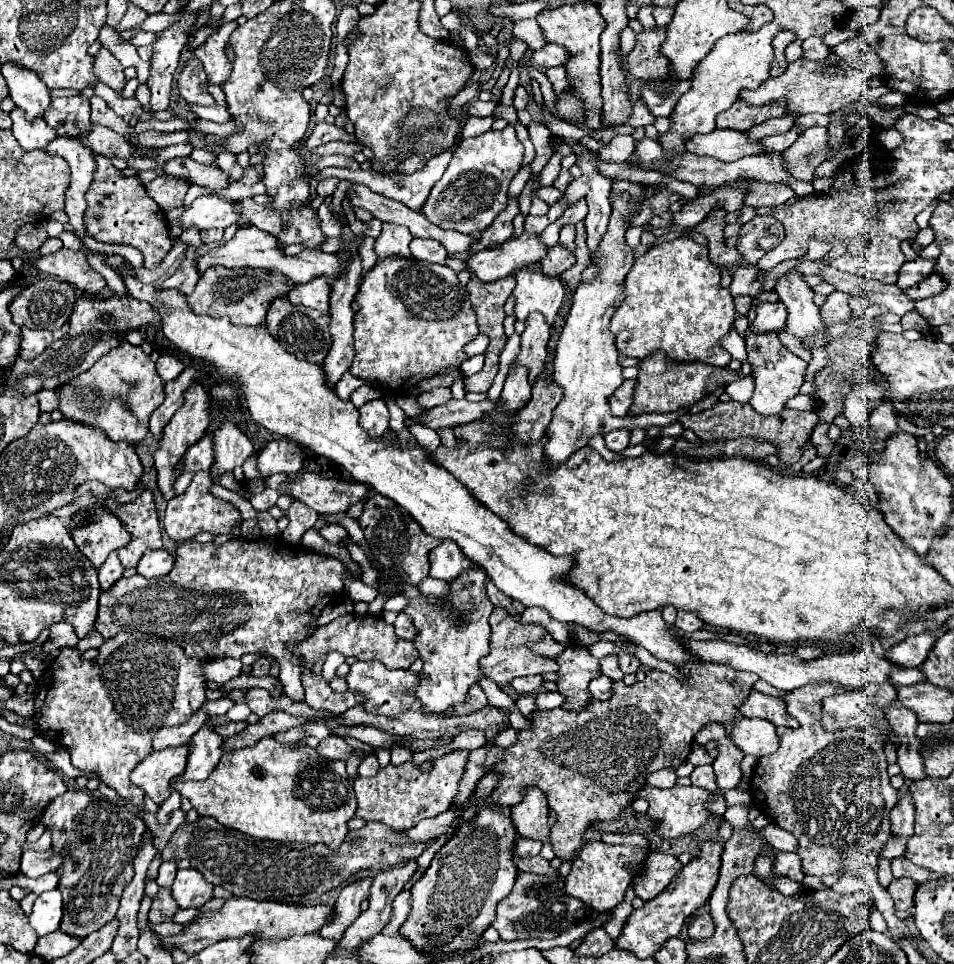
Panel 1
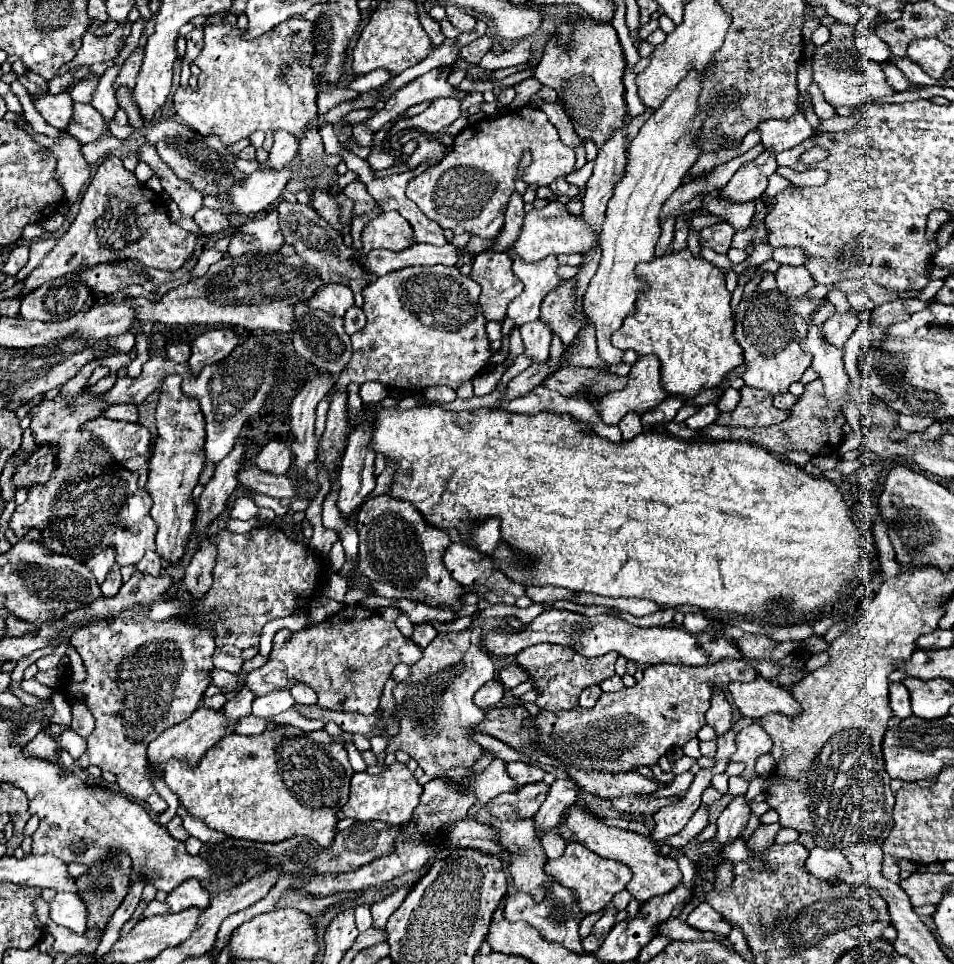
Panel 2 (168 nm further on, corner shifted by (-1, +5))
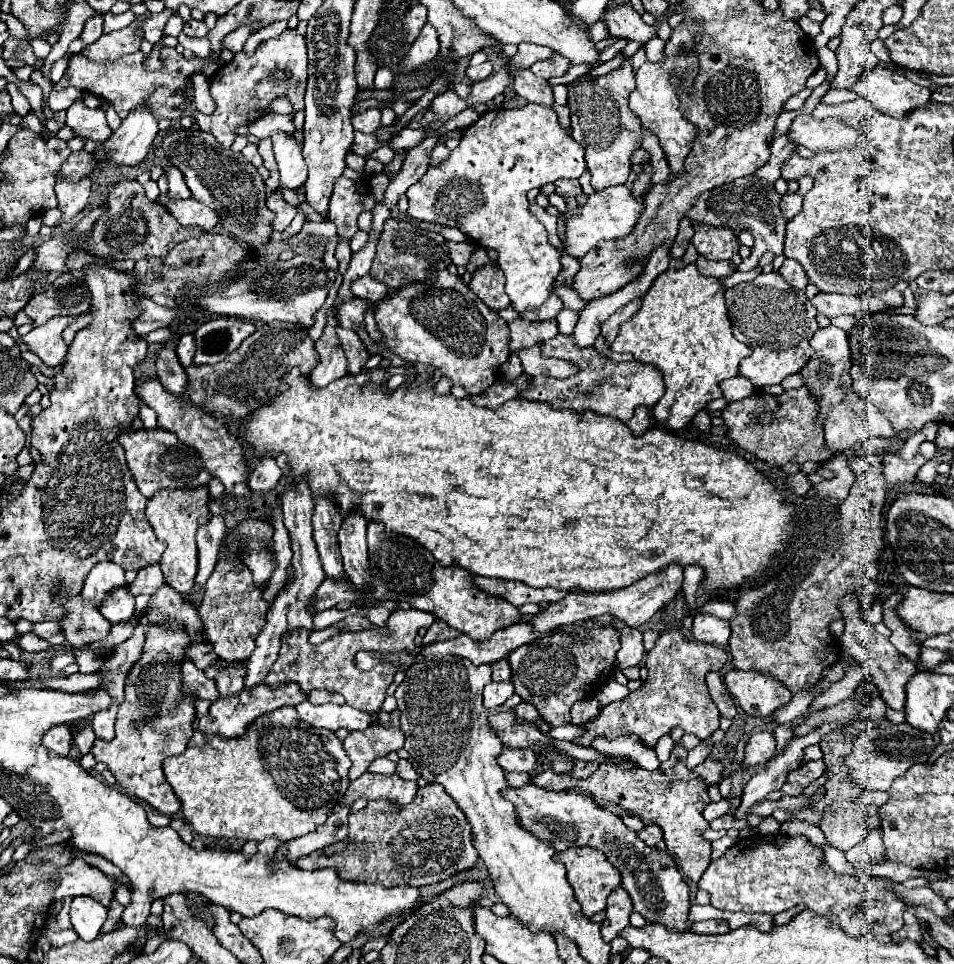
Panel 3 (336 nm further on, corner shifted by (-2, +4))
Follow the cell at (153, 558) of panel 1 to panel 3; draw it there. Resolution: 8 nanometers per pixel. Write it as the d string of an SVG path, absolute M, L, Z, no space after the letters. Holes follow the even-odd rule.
M156 562L156 564L150 564L148 568L138 570L136 580L130 584L130 592L134 596L136 594L148 594L148 596L152 596L156 592L156 588L160 588L160 584L164 584L164 578L162 578L162 568Z

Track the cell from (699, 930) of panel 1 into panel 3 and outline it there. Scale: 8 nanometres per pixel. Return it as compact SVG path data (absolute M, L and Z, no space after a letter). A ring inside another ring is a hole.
M704 920L704 922L694 922L692 932L696 934L724 934L730 930L726 920Z

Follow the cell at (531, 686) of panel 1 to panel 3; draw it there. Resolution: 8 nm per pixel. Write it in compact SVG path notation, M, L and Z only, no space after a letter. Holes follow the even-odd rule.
M506 658L492 664L492 680L494 682L508 682L510 678L512 678L512 670L510 670L510 664Z

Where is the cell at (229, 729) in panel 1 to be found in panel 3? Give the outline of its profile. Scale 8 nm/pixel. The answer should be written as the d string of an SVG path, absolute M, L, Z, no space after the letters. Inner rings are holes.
M387 757L374 760L368 767L369 772L379 773L384 775L392 775L396 771L395 763Z

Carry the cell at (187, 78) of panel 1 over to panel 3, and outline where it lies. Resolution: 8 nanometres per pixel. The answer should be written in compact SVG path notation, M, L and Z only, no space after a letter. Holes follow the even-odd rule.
M188 20L186 24L184 24L184 34L186 36L202 36L202 34L208 34L208 28L206 28L206 24L204 22L198 22L198 20Z

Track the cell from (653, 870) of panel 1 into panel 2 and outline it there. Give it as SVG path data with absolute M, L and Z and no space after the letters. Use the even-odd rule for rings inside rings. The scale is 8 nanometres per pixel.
M573 803L563 813L561 823L559 823L559 837L563 837L569 843L581 843L587 849L591 849L593 853L601 855L601 857L611 857L615 861L625 863L633 871L633 879L627 883L627 891L633 895L633 899L639 901L639 905L647 903L653 897L661 897L661 895L665 895L665 893L669 893L669 891L673 891L675 887L681 885L683 875L679 871L677 861L671 859L671 857L661 855L659 847L649 837L605 825L599 817L595 817L589 811L581 809L577 803Z

